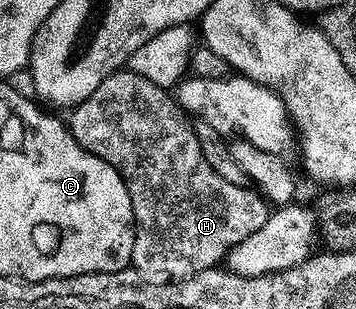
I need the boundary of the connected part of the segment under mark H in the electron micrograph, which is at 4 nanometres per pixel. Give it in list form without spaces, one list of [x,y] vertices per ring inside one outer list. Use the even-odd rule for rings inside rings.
[[[127,68],[115,70],[113,74],[106,76],[106,80],[102,80],[102,84],[98,84],[98,88],[94,88],[94,96],[90,96],[82,105],[75,107],[71,114],[70,129],[74,140],[78,140],[78,144],[82,148],[86,148],[86,152],[106,160],[106,164],[110,164],[110,168],[114,168],[114,172],[118,172],[118,176],[122,176],[122,180],[126,184],[126,192],[130,192],[132,220],[136,232],[132,266],[137,270],[141,270],[142,273],[175,280],[194,276],[194,272],[202,272],[203,270],[219,267],[225,261],[229,251],[235,248],[242,240],[246,240],[246,236],[250,236],[253,232],[258,232],[258,228],[262,228],[262,224],[266,224],[270,213],[269,203],[255,189],[230,184],[229,181],[222,180],[221,176],[214,172],[213,168],[210,168],[210,164],[206,162],[206,157],[200,147],[193,119],[185,114],[180,103],[165,87],[152,84],[150,80],[146,80],[146,76],[138,76],[134,71]]]

